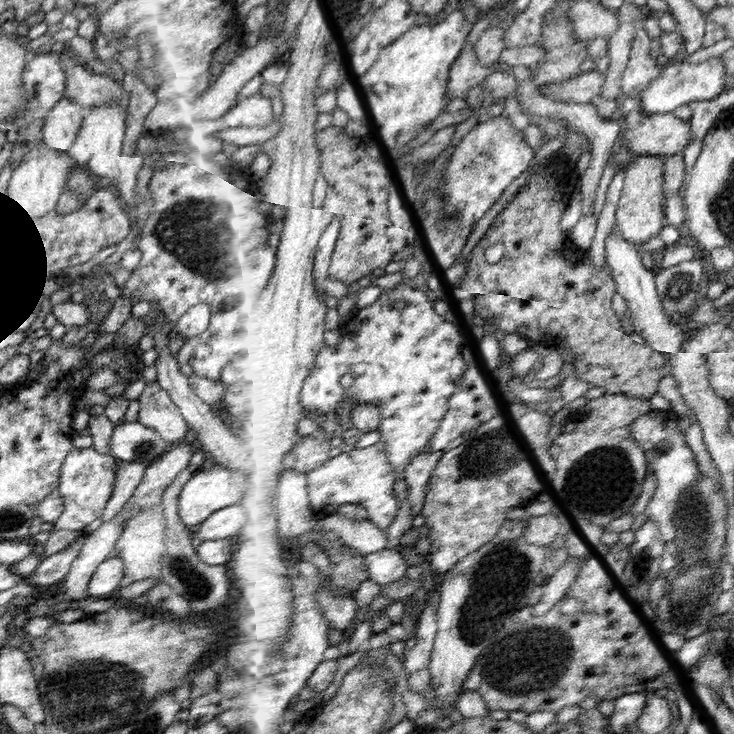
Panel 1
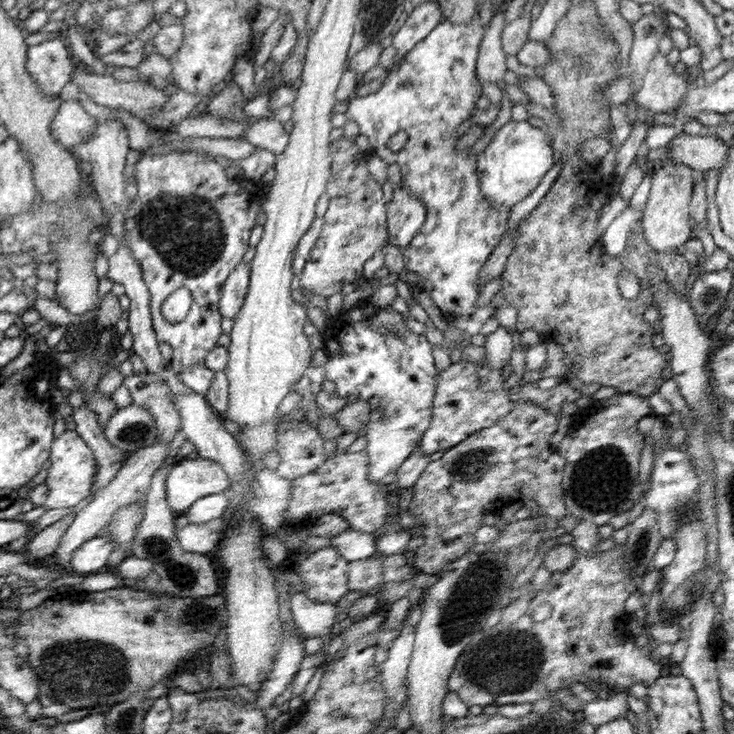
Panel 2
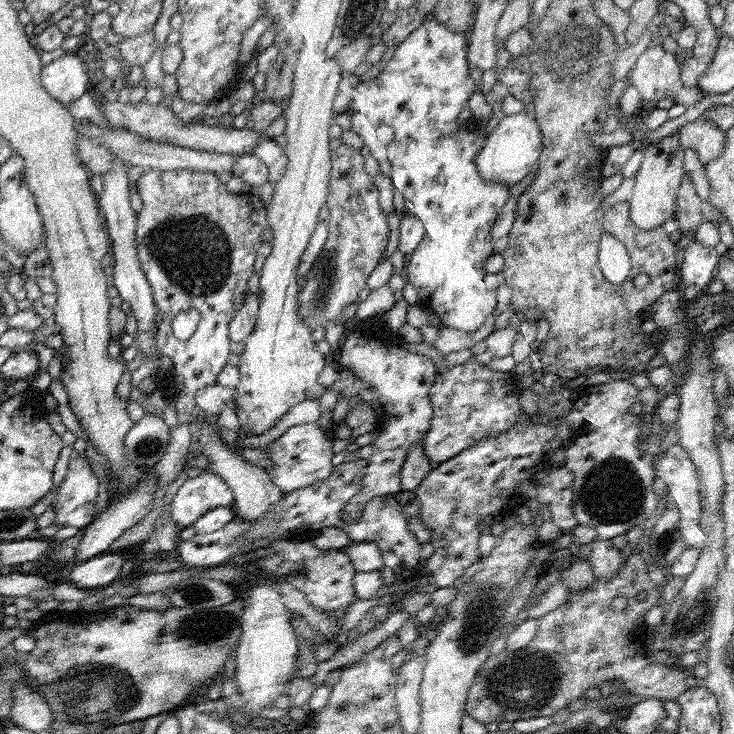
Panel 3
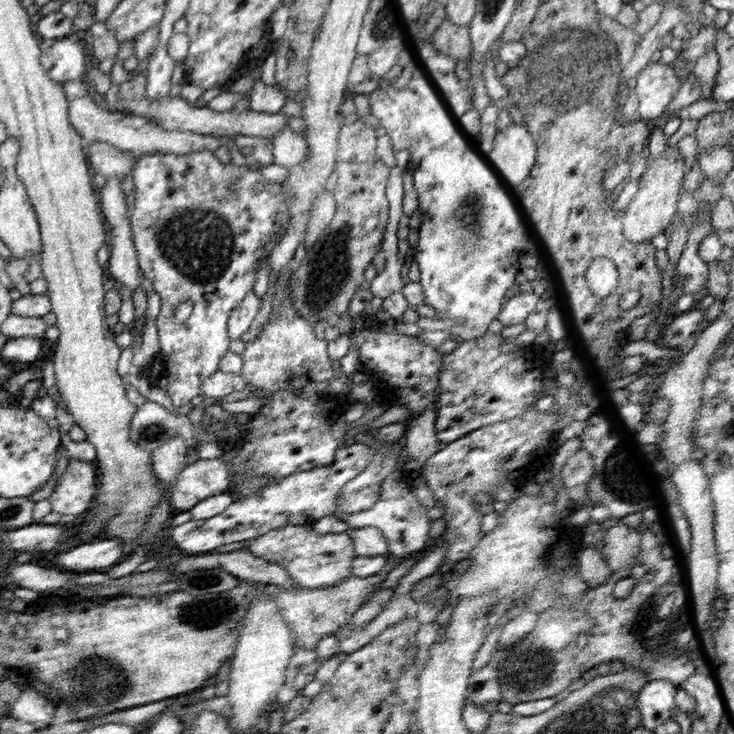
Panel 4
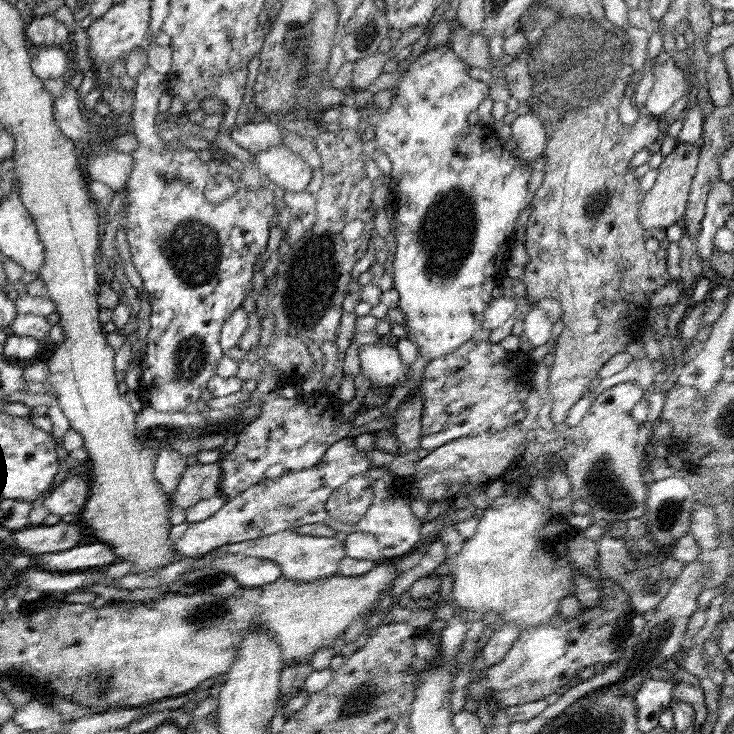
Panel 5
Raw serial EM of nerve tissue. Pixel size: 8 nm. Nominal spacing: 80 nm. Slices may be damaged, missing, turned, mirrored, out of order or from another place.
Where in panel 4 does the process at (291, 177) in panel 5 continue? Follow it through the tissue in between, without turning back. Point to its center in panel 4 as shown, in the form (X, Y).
(290, 150)

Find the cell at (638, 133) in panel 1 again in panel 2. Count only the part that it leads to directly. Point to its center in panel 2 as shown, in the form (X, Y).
(701, 154)

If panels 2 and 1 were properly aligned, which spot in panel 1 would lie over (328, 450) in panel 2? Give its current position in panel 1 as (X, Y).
(341, 443)

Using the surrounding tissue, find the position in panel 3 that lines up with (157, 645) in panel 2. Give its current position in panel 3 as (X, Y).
(166, 661)

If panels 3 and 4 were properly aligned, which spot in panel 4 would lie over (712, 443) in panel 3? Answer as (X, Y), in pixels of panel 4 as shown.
(699, 463)

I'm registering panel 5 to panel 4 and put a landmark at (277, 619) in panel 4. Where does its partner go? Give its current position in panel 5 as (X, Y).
(271, 622)

